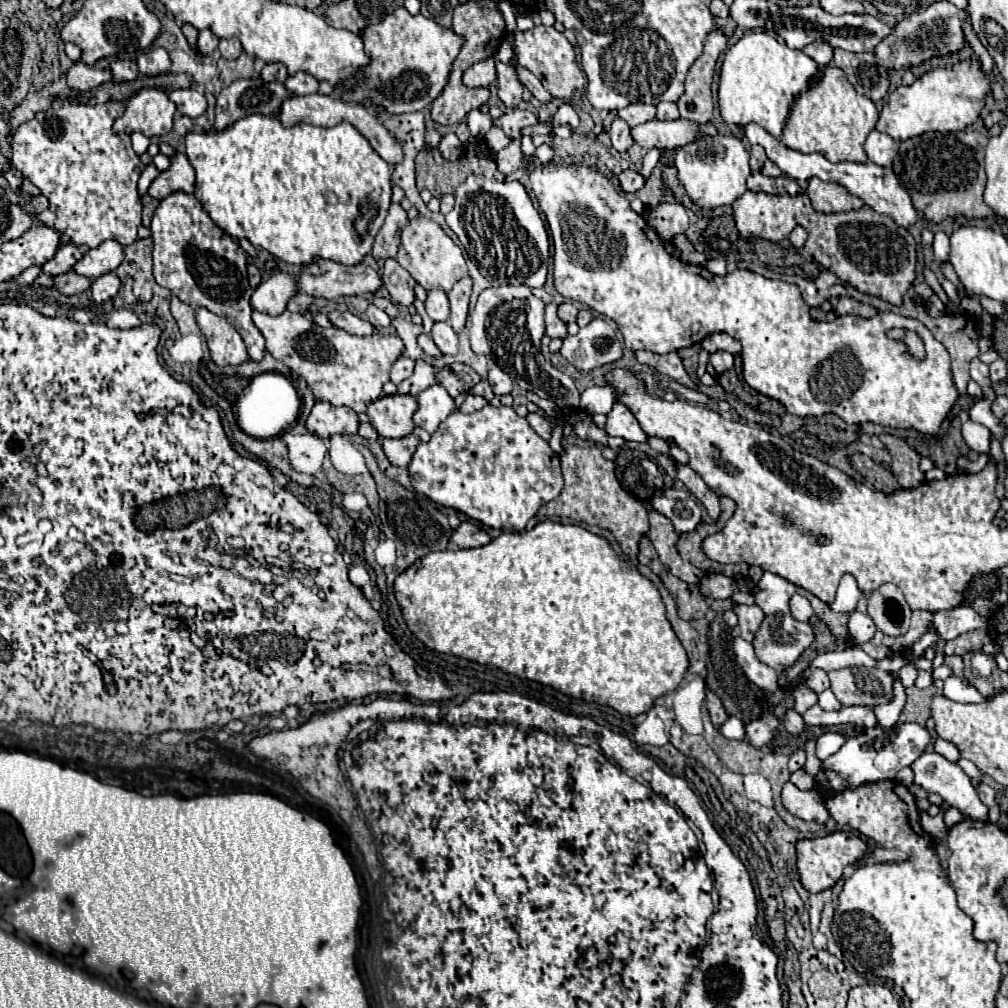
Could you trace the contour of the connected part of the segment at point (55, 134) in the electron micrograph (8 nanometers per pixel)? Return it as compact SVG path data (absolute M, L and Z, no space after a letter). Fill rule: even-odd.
M108 101L108 103L102 103L102 105L60 105L60 107L50 107L48 111L44 113L38 113L32 121L20 125L14 133L14 139L12 139L12 157L10 157L10 163L14 169L18 169L26 179L30 179L32 185L36 185L44 197L48 197L50 201L50 211L56 215L54 219L54 229L60 231L62 235L70 237L74 245L78 247L88 247L88 249L94 249L94 247L100 247L104 241L108 239L114 239L118 241L120 245L132 245L136 239L138 239L138 227L142 225L142 197L136 189L136 183L140 179L140 173L144 169L144 163L140 161L140 157L134 153L132 148L130 137L126 135L114 135L112 133L112 125L114 121L120 117L120 113L124 113L122 109L122 103L116 103L116 101Z

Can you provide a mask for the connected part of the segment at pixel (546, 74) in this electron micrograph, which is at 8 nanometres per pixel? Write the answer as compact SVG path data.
M534 27L530 31L524 33L516 33L514 39L516 45L516 57L518 63L526 69L530 69L540 83L544 85L544 89L548 89L548 93L552 97L558 97L562 101L576 101L580 99L582 91L584 91L584 71L580 69L580 65L576 63L576 53L574 47L568 43L568 39L564 37L564 33L556 31L554 27Z

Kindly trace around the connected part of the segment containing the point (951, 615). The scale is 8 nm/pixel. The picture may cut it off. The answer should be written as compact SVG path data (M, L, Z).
M962 603L956 609L934 613L934 627L938 629L940 637L948 641L974 629L988 629L988 619L982 619L970 605Z

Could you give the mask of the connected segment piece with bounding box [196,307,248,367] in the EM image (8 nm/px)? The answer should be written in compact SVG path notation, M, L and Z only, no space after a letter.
M200 307L196 309L196 323L206 337L210 357L216 365L240 365L248 359L242 337L236 333L236 329L232 329L232 325L228 325L224 317Z

